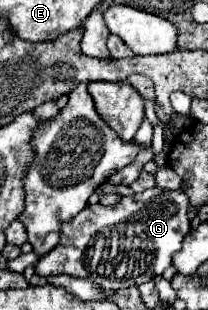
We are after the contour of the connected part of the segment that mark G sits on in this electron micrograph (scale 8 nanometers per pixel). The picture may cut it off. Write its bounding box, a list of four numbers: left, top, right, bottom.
[36,189,190,289]

